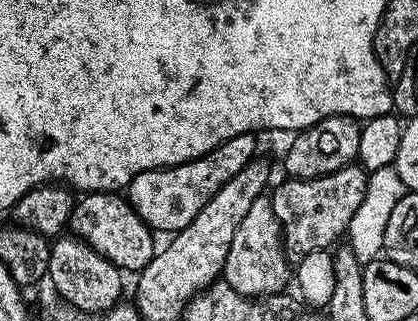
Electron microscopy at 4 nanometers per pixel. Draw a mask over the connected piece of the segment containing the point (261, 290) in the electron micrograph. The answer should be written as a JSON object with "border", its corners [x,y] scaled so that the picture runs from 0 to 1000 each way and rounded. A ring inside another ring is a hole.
{"border":[[[632,604],[603,629],[593,667],[584,667],[584,682],[574,688],[574,704],[565,704],[565,729],[555,729],[555,754],[545,766],[545,804],[531,822],[529,869],[586,922],[624,928],[653,922],[672,913],[684,882],[699,872],[699,810],[684,779],[684,763],[675,757],[675,707],[660,679],[660,654],[651,654],[651,629],[644,607]]]}

